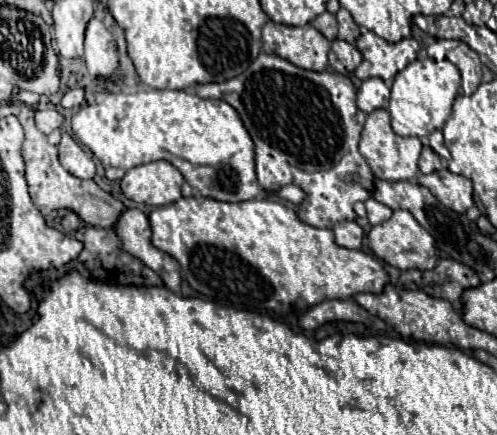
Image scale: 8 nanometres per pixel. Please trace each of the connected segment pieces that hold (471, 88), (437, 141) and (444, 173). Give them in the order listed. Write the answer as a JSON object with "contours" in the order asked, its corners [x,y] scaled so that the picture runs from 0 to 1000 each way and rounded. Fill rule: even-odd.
{"contours":[[[[895,94],[899,136],[928,163],[932,214],[952,218],[968,195],[968,140],[960,122],[932,94]]],[[[871,301],[871,306],[863,310],[863,338],[867,338],[883,361],[891,361],[891,366],[903,366],[903,361],[907,361],[903,347],[899,347],[899,338],[891,333],[891,306],[887,306],[887,301]]],[[[887,389],[863,402],[843,398],[839,421],[855,425],[899,480],[940,490],[940,480],[952,476],[952,421],[932,402],[915,402],[903,389]]]]}

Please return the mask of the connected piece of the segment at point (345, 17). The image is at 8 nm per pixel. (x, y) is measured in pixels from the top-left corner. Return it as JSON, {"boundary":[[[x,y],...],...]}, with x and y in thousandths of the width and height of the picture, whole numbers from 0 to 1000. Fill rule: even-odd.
{"boundary":[[[686,16],[686,21],[678,25],[678,48],[682,48],[682,90],[702,94],[702,99],[714,99],[718,85],[726,80],[726,71],[722,71],[718,53],[710,48],[706,30]]]}

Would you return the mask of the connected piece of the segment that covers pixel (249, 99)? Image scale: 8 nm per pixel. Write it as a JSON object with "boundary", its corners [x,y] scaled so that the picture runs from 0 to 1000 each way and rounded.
{"boundary":[[[521,122],[521,131],[497,154],[497,163],[457,186],[457,200],[445,191],[404,191],[392,195],[392,214],[416,228],[449,228],[481,260],[493,297],[513,329],[517,411],[529,434],[553,439],[565,425],[590,421],[618,444],[618,457],[606,467],[602,480],[606,508],[630,522],[666,526],[682,508],[718,503],[710,471],[718,462],[738,462],[738,453],[746,448],[751,398],[738,366],[718,343],[734,287],[734,260],[722,255],[714,241],[718,209],[702,177],[670,163],[618,163],[557,126]]]}

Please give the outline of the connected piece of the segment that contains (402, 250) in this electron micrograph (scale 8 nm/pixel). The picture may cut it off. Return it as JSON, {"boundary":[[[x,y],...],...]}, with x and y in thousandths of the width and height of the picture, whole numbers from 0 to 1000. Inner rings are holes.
{"boundary":[[[791,485],[791,499],[783,508],[746,522],[738,549],[742,549],[746,577],[759,586],[761,595],[807,623],[819,623],[819,618],[863,623],[879,609],[879,595],[883,595],[875,572],[875,549],[863,540],[859,526],[851,526],[835,508],[835,499],[823,485]]]}

